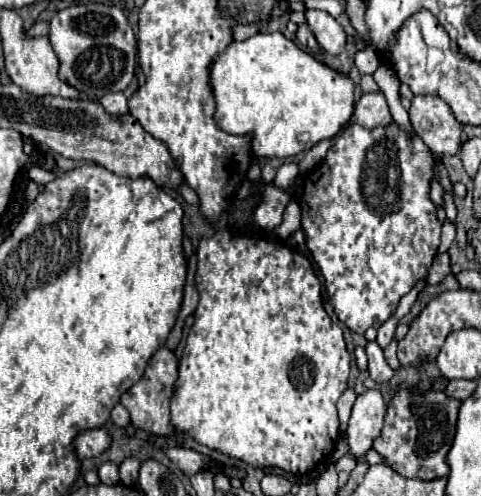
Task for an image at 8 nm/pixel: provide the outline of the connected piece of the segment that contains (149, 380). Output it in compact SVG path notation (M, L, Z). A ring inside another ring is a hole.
M161 347L149 361L143 377L139 383L135 383L123 397L121 403L125 405L125 409L131 413L131 421L135 427L145 429L149 433L157 433L157 435L181 435L173 423L171 423L171 415L169 415L169 399L173 395L173 387L177 381L177 359L173 355L173 351L169 351L167 347Z

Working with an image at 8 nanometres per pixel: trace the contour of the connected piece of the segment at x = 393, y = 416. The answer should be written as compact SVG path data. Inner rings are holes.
M403 383L387 405L385 427L373 441L373 449L385 459L385 465L409 479L439 479L449 475L445 455L455 437L459 399L445 395L445 391L419 393L413 385Z

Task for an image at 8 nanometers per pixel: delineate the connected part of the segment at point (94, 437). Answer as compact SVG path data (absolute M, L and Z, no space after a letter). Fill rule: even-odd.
M89 429L73 441L79 459L99 457L105 449L109 449L109 445L111 445L111 435L107 429Z

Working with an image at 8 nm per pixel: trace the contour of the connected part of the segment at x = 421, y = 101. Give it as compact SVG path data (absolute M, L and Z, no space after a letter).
M415 95L409 109L411 125L423 143L437 155L457 155L463 145L463 125L453 119L453 111L443 99Z

